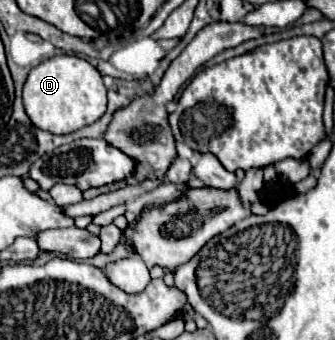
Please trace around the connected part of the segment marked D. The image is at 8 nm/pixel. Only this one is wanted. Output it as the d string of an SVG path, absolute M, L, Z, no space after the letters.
M55 56L35 66L23 86L23 104L31 122L51 134L71 134L99 120L107 110L107 88L101 74L77 56Z

